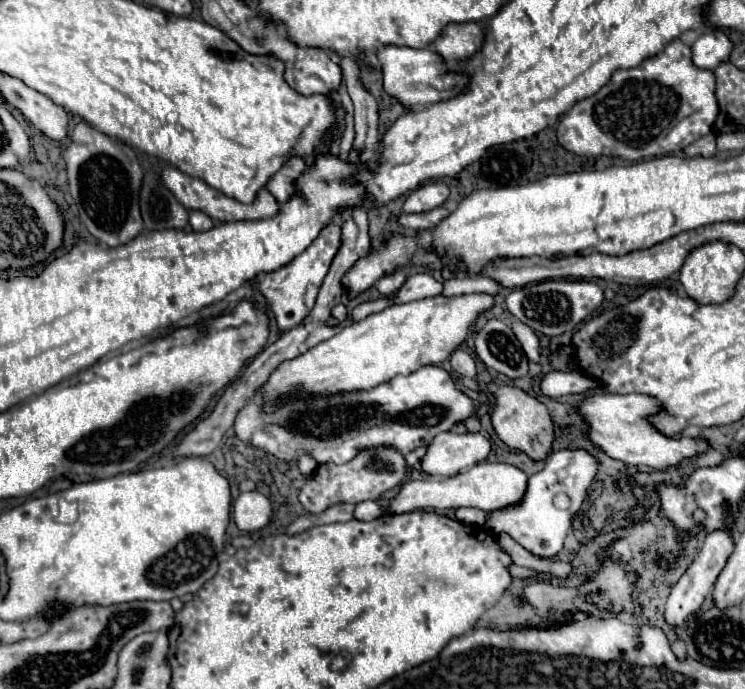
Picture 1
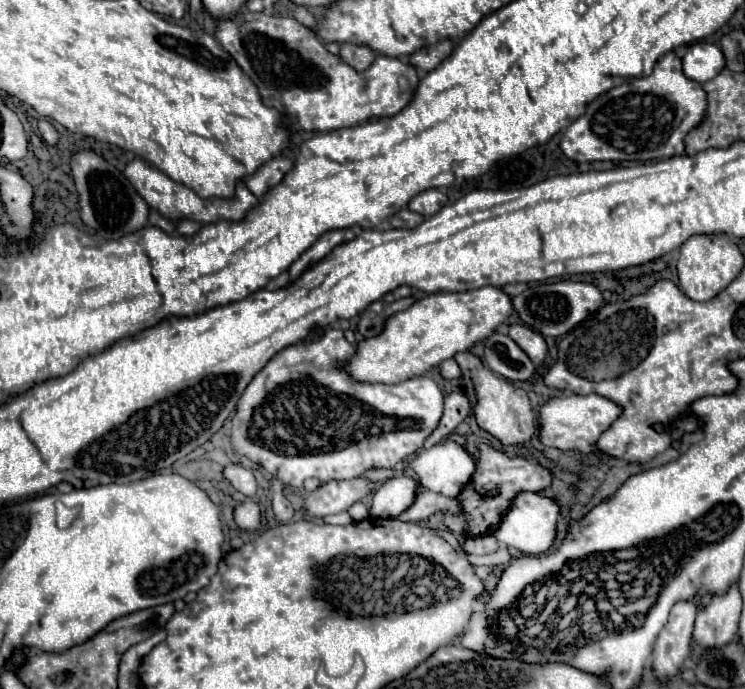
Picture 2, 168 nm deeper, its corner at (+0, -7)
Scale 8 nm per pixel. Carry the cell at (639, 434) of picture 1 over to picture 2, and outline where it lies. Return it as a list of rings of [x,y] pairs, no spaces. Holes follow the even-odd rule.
[[[568,394],[568,396],[556,396],[546,400],[538,408],[538,440],[544,446],[554,446],[560,450],[572,450],[572,452],[592,452],[592,442],[600,438],[600,434],[620,416],[620,406],[614,402],[608,402],[608,398],[600,398],[598,394]]]

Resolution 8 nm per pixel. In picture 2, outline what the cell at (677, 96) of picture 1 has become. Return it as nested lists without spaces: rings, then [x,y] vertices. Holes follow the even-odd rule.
[[[668,52],[656,62],[650,76],[628,80],[590,102],[586,114],[566,128],[560,148],[570,160],[578,162],[670,158],[684,152],[684,134],[704,116],[704,110],[706,94],[702,86],[686,78],[680,58]]]

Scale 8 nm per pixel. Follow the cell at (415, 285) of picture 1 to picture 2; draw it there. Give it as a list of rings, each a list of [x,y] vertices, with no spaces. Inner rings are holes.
[[[410,296],[410,298],[396,300],[396,302],[392,302],[392,304],[388,304],[388,302],[384,302],[384,300],[372,302],[372,306],[368,306],[368,308],[360,314],[360,320],[358,320],[358,326],[356,326],[360,338],[366,340],[366,338],[378,336],[378,334],[384,330],[386,320],[388,320],[392,314],[396,314],[396,312],[400,312],[400,310],[406,310],[406,308],[412,306],[412,304],[414,304],[414,298],[412,298],[412,296]]]

